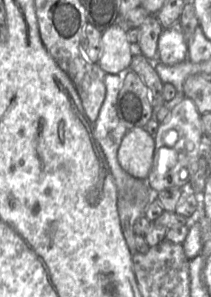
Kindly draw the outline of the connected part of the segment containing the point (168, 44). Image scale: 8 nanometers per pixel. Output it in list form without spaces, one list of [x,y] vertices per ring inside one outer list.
[[[180,21],[163,30],[158,41],[158,62],[174,66],[188,58],[188,42]]]

